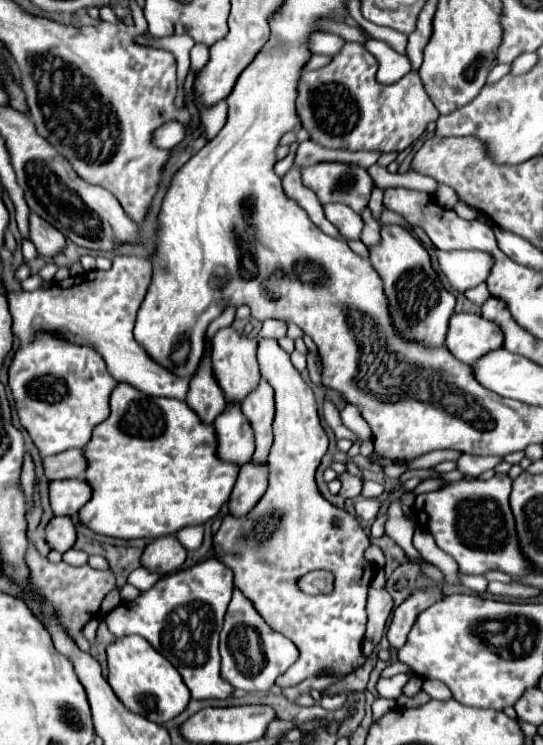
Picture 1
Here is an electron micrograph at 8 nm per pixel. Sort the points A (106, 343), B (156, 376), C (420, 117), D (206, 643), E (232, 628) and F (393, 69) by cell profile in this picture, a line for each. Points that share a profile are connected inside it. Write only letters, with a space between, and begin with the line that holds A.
A B
C
D
E
F

